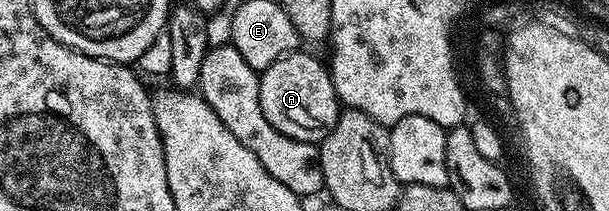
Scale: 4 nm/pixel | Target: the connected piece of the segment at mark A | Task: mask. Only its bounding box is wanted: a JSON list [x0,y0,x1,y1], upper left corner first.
[259,51,341,145]

